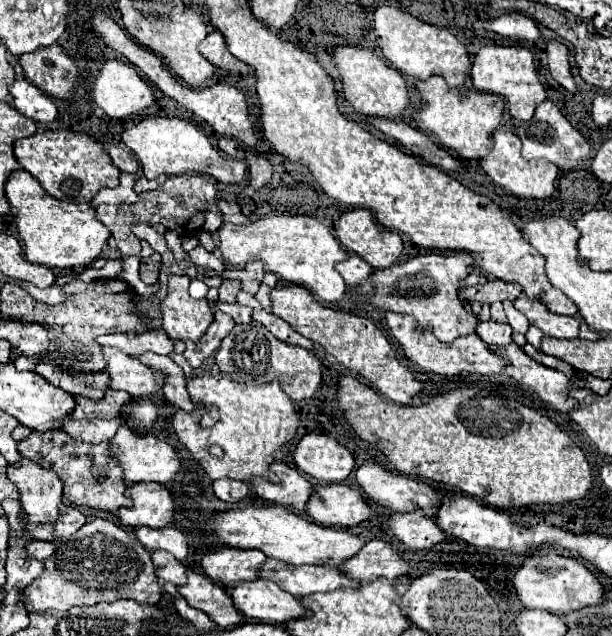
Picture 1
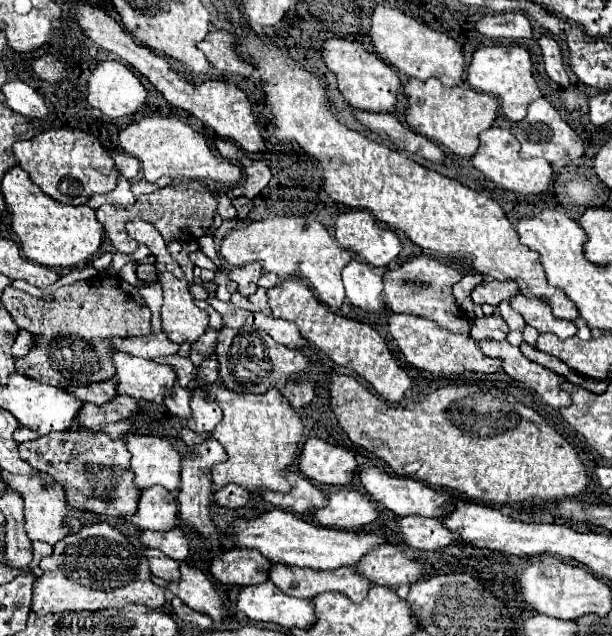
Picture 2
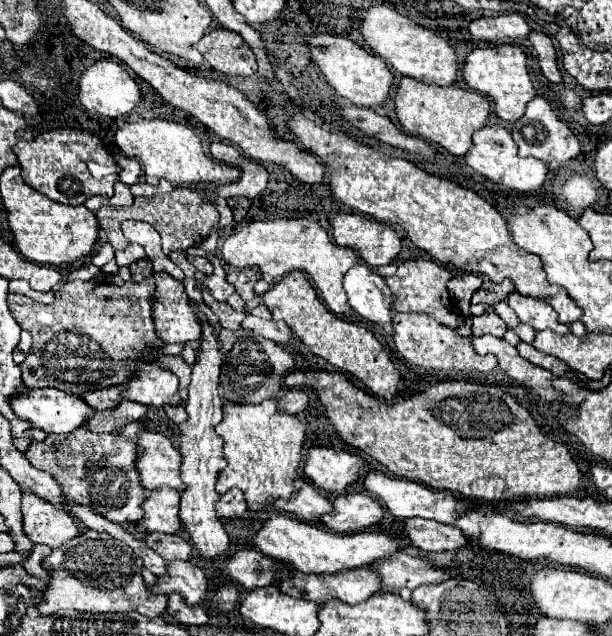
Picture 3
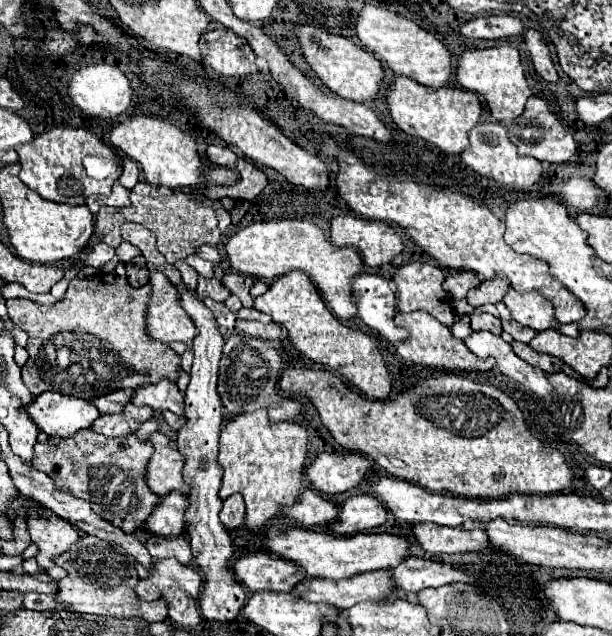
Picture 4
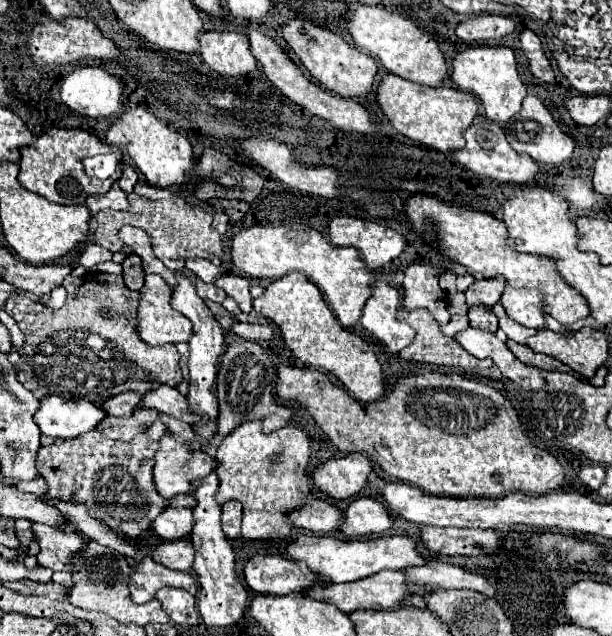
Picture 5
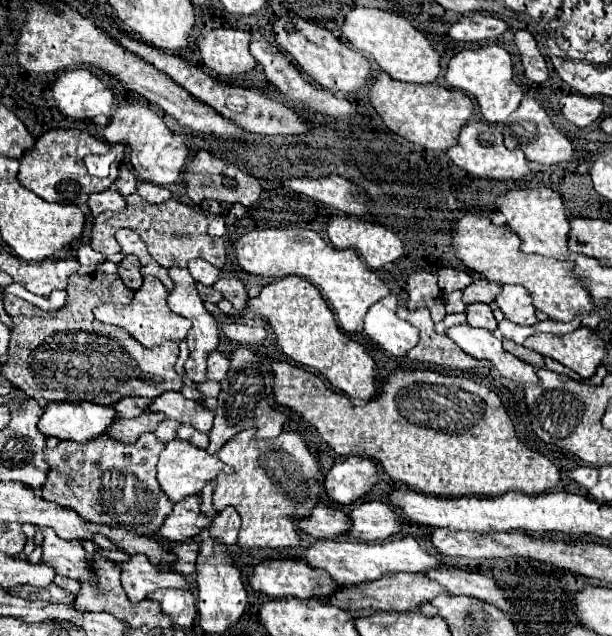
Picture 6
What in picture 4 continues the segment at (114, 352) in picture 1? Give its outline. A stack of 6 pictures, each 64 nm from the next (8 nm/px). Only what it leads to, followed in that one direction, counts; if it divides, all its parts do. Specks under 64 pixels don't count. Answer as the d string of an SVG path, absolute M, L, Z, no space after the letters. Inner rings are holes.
M160 380L158 384L146 384L134 392L132 402L136 406L150 406L154 410L170 410L184 416L184 396L178 386L170 380Z

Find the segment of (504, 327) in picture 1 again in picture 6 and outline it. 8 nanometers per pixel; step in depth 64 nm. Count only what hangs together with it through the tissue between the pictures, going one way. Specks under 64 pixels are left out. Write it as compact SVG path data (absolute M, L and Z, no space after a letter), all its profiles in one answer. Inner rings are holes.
M468 304L466 318L468 318L468 324L474 328L486 328L490 332L494 332L498 328L498 322L488 304Z

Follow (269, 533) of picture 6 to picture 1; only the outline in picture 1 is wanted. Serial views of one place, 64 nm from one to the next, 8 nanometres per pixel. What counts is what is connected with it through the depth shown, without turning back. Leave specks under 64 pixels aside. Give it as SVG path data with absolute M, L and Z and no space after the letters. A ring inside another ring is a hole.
M204 372L198 378L188 380L188 392L196 404L192 414L182 410L174 416L174 430L180 442L192 452L192 456L202 464L210 480L232 478L240 482L250 482L252 478L264 478L272 484L280 484L268 466L274 464L282 450L294 442L296 430L300 426L292 400L282 392L278 382L268 384L240 384L230 380L222 372ZM204 404L214 404L220 410L220 420L212 428L200 428L200 416L204 414ZM218 444L224 450L222 458L212 458L208 446Z

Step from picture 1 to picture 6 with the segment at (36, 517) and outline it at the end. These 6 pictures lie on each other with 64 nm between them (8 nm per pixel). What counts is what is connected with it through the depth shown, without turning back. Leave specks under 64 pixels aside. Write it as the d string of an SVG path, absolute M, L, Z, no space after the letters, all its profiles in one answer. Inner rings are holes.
M42 530L42 562L48 562L56 574L96 584L92 566L86 562L86 552L78 540L62 540L54 530Z

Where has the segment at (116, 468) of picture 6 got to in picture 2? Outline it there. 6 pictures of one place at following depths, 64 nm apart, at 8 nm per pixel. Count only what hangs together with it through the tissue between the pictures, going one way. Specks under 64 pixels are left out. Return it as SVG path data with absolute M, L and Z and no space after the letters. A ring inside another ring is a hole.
M78 426L68 432L52 432L20 444L20 456L38 472L50 474L62 484L66 504L76 510L90 510L108 518L126 518L136 514L140 490L132 484L130 454L124 440L112 440L104 432L90 432Z

